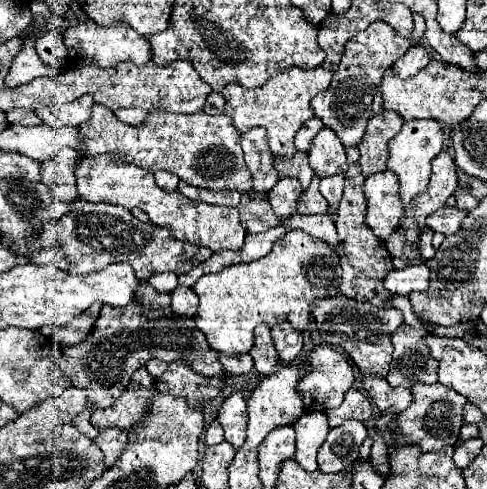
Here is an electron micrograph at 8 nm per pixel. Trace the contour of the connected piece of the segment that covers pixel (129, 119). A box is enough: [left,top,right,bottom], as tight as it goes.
[114,108,147,125]

